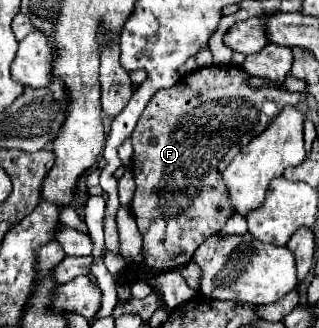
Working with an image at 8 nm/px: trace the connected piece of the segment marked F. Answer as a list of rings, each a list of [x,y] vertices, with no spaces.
[[[227,64],[207,66],[203,70],[199,68],[185,76],[181,82],[177,82],[173,88],[159,90],[157,94],[153,94],[151,102],[145,106],[131,134],[131,170],[135,174],[135,196],[131,202],[131,212],[143,236],[141,268],[147,268],[145,272],[167,272],[185,266],[191,260],[195,248],[203,242],[203,238],[219,232],[225,226],[233,210],[231,200],[227,198],[227,188],[223,186],[223,170],[285,104],[297,104],[297,100],[301,100],[301,94],[297,92],[285,92],[275,88],[253,90],[245,84],[245,80],[247,74],[239,66]]]

